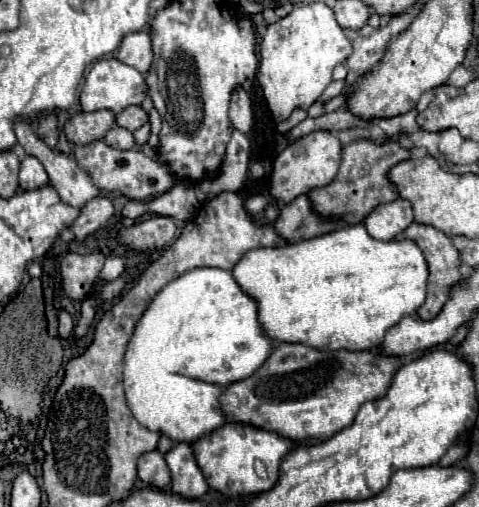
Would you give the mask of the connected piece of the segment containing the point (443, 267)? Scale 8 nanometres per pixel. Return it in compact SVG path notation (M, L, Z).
M412 222L404 232L400 232L394 240L412 240L418 244L418 248L422 250L422 254L426 256L426 262L428 262L428 270L430 270L430 276L428 276L428 294L426 294L426 302L422 304L422 308L418 310L418 316L422 320L432 320L444 306L444 302L448 300L448 294L450 294L450 288L452 284L460 282L460 272L458 272L458 266L460 266L460 256L458 256L458 250L452 246L450 238L442 232L438 232L436 228L432 226L424 226L424 224L416 224Z

